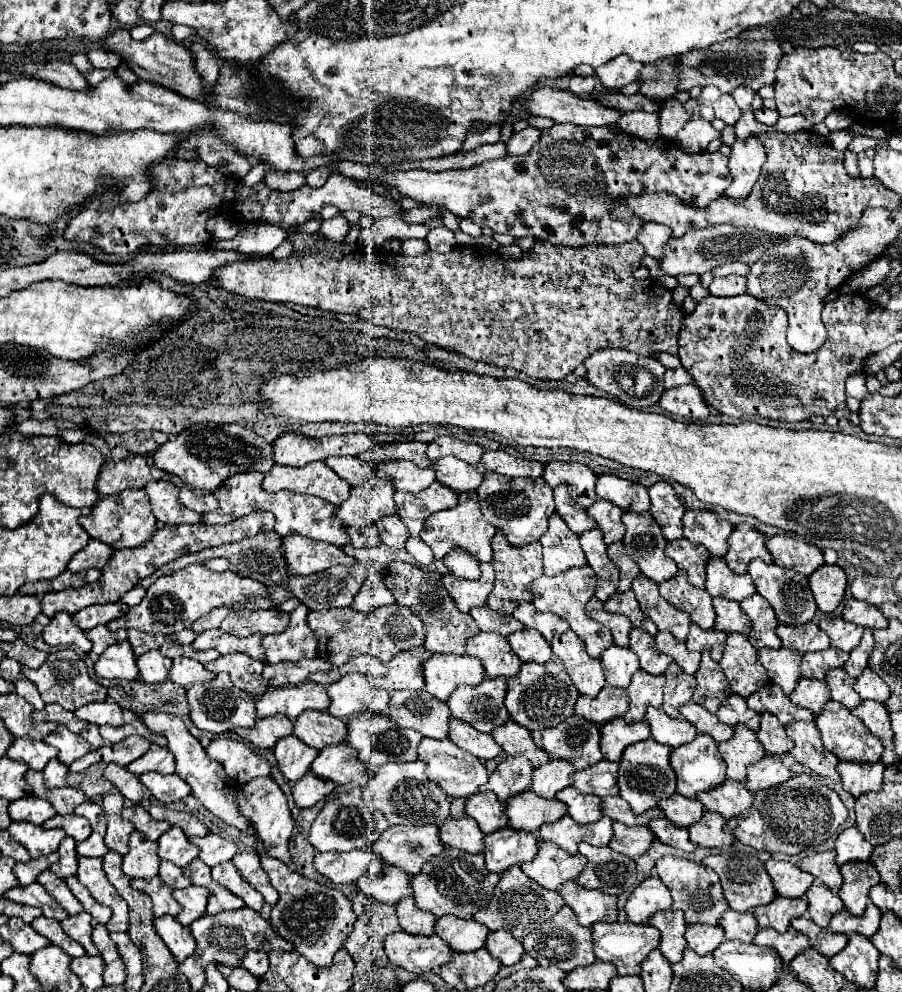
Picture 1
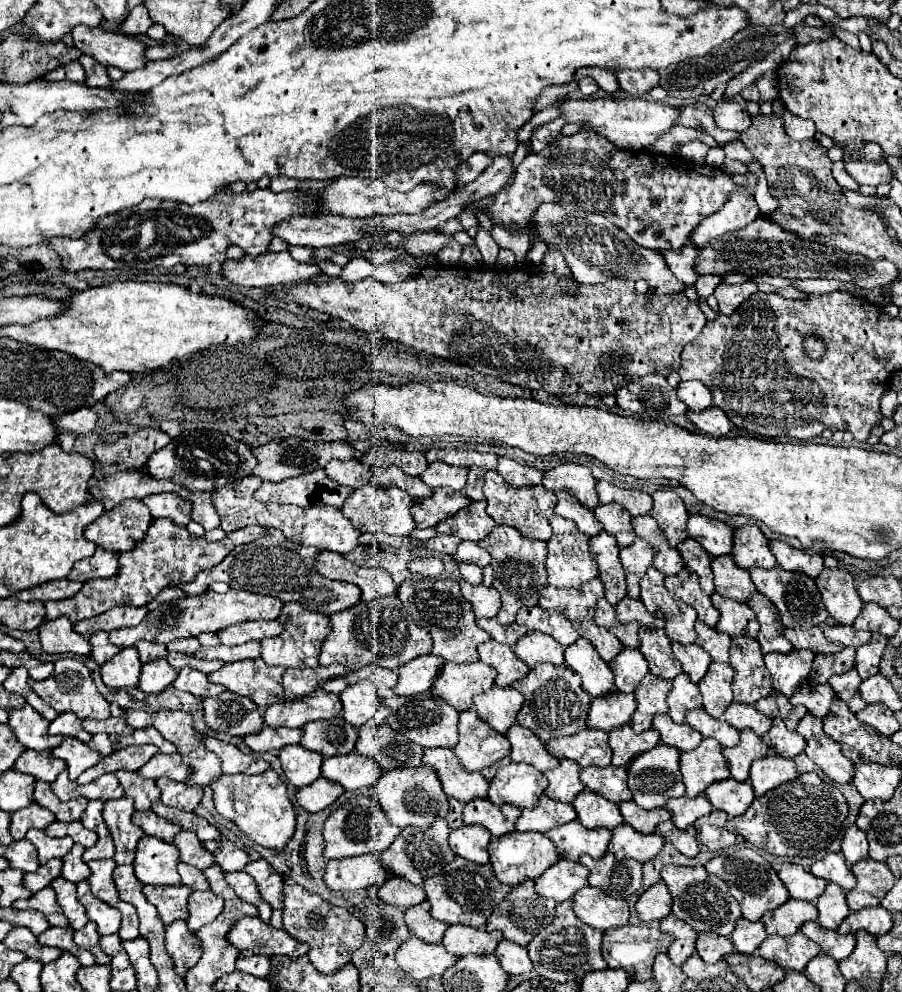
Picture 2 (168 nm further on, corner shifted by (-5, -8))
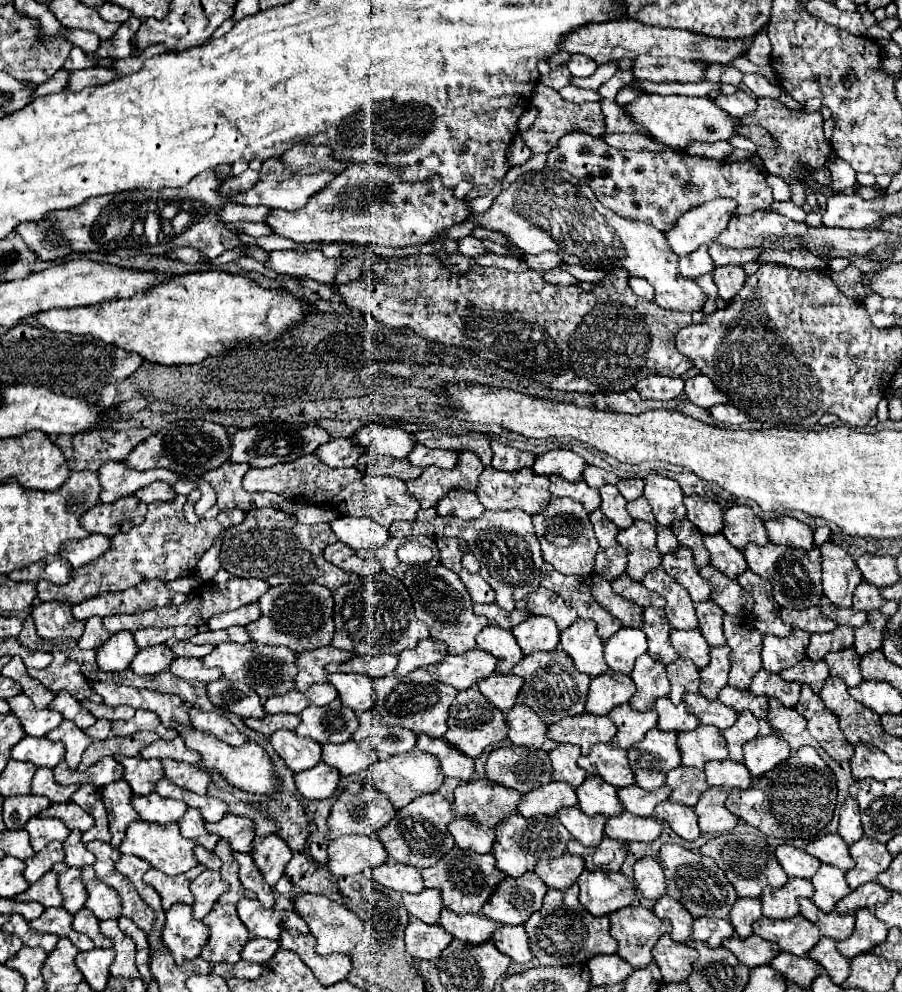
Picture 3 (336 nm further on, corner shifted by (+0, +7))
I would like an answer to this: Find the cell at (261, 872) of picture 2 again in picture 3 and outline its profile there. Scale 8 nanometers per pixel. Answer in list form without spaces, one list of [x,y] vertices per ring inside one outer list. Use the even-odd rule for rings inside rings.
[[[277,834],[257,836],[253,840],[253,860],[265,882],[275,886],[277,880],[283,876],[287,862],[291,860],[291,848]]]

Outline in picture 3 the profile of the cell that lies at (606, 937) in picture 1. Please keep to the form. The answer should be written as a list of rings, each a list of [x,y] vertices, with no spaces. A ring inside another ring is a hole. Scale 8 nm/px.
[[[621,908],[609,916],[611,936],[617,938],[621,954],[633,968],[645,968],[653,956],[651,948],[661,934],[669,932],[669,920],[659,920],[647,908]]]

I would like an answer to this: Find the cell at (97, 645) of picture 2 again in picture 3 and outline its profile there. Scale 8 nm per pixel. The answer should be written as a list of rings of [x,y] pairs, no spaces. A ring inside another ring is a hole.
[[[93,616],[93,618],[89,618],[87,622],[85,622],[85,632],[83,632],[83,636],[79,638],[79,648],[83,648],[83,650],[87,650],[87,648],[91,648],[91,650],[97,650],[107,638],[109,638],[111,634],[105,630],[105,626],[101,624],[101,618],[99,616]]]

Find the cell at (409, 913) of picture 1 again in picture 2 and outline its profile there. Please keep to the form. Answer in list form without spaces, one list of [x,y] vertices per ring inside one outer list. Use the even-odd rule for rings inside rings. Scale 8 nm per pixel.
[[[426,901],[420,905],[408,907],[404,913],[404,923],[412,935],[416,935],[426,943],[440,943],[440,939],[444,937],[444,931],[448,929],[448,925],[430,917]]]

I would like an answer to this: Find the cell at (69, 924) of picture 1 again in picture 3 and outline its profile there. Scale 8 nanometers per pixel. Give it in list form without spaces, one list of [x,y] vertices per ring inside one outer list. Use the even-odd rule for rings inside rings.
[[[83,908],[75,914],[75,920],[73,920],[73,928],[81,934],[87,934],[97,948],[111,948],[113,946],[113,940],[109,940],[107,936],[101,934],[99,930],[99,920],[95,918],[95,914],[89,910],[89,908]]]

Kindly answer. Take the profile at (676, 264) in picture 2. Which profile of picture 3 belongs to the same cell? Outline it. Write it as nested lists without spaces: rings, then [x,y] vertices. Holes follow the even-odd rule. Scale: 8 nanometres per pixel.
[[[697,248],[689,256],[681,256],[679,258],[679,272],[685,278],[697,280],[703,274],[711,274],[713,270],[715,270],[715,264],[713,264],[707,248]]]

